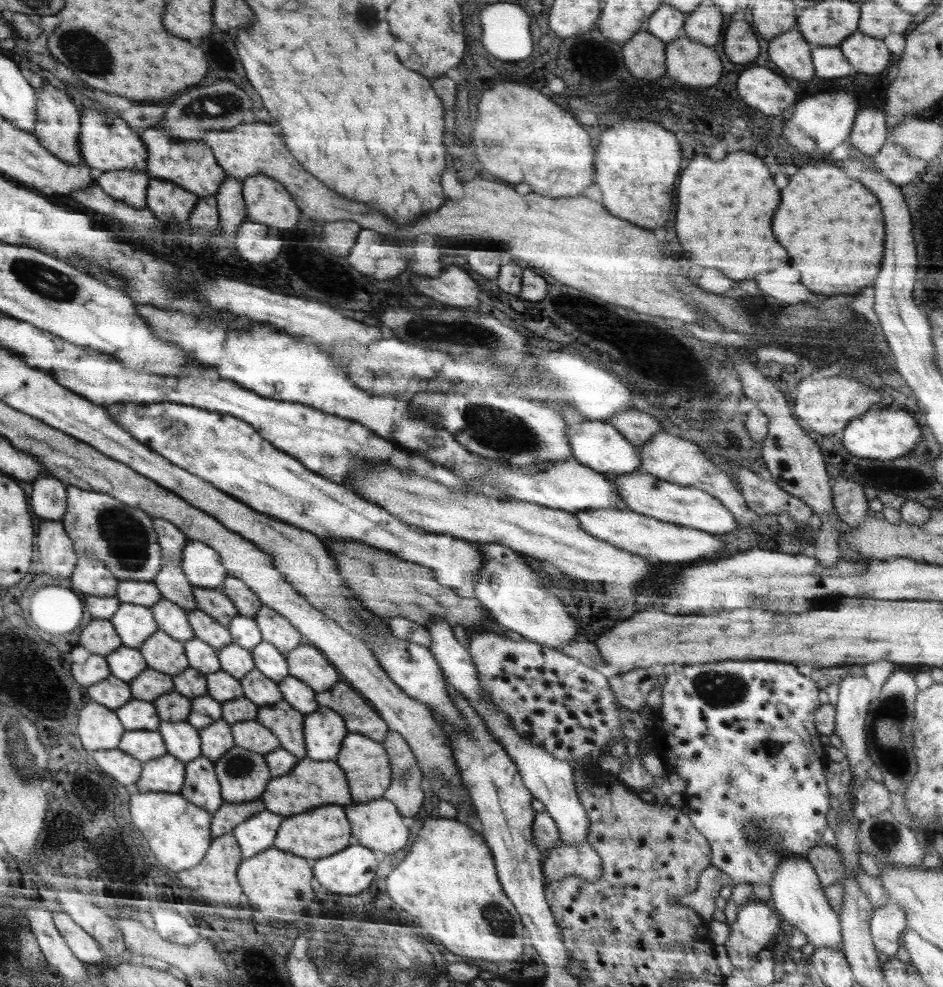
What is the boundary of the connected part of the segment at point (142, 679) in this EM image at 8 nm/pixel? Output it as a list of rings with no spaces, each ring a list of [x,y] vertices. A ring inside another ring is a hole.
[[[147,667],[134,680],[129,682],[133,699],[153,703],[156,698],[175,691],[173,676]]]

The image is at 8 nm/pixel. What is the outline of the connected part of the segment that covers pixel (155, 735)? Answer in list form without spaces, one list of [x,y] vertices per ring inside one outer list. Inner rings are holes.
[[[158,730],[125,731],[120,748],[143,763],[167,754],[164,739]]]

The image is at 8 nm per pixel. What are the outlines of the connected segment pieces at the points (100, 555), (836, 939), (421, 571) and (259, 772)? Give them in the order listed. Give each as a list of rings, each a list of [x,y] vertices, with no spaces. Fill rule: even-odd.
[[[68,485],[68,508],[60,521],[73,539],[76,554],[101,559],[120,581],[153,582],[163,568],[153,517],[113,495]]]
[[[784,857],[777,866],[769,887],[771,888],[774,912],[793,924],[806,935],[808,943],[815,949],[832,947],[843,954],[843,940],[840,928],[839,914],[830,906],[823,886],[817,877],[813,866],[804,857]]]
[[[330,539],[326,544],[337,558],[341,576],[345,576],[346,583],[357,592],[361,604],[378,618],[390,620],[404,617],[423,627],[442,619],[442,622],[448,622],[451,627],[459,625],[468,630],[488,628],[478,622],[494,620],[478,599],[460,598],[449,587],[440,585],[434,579],[434,572],[424,566],[404,562],[392,554],[386,554],[386,551],[358,541]]]
[[[234,745],[215,763],[224,803],[256,801],[264,796],[270,782],[265,755]]]

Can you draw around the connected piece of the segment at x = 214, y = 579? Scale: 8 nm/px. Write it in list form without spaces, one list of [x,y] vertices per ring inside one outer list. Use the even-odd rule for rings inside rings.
[[[197,539],[189,540],[182,551],[182,571],[188,582],[193,587],[220,590],[222,582],[229,576],[224,564],[221,562],[220,552],[214,550],[209,544],[200,542]]]

